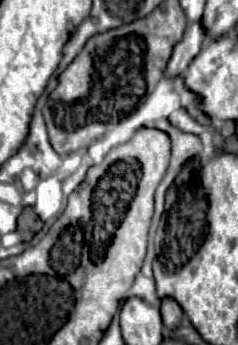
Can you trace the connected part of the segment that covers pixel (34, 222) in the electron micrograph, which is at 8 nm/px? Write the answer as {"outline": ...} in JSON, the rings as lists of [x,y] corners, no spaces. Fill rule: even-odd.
{"outline":[[[28,206],[22,210],[22,214],[18,216],[18,228],[16,232],[22,236],[24,242],[30,242],[32,236],[42,228],[42,220],[34,214],[34,210]]]}

